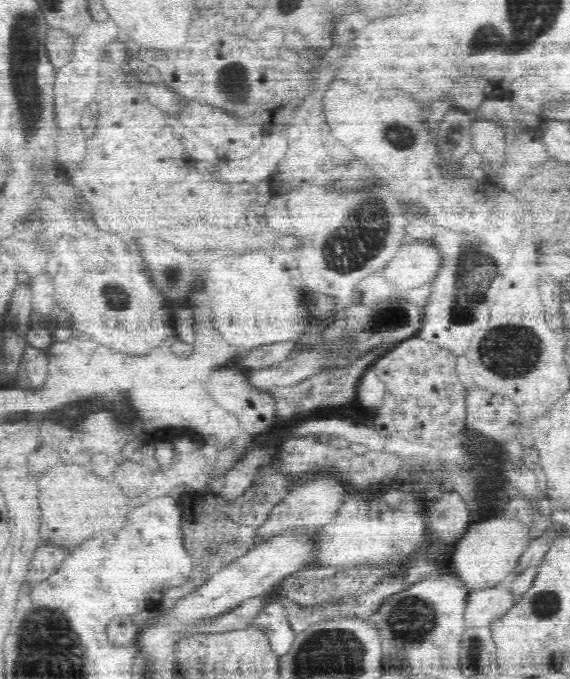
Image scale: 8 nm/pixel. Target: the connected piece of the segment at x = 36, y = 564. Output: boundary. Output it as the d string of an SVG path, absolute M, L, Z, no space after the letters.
M40 546L33 551L34 556L28 564L28 574L26 580L28 582L44 582L48 576L52 576L56 572L56 568L62 564L62 560L68 554L68 547L56 546Z

